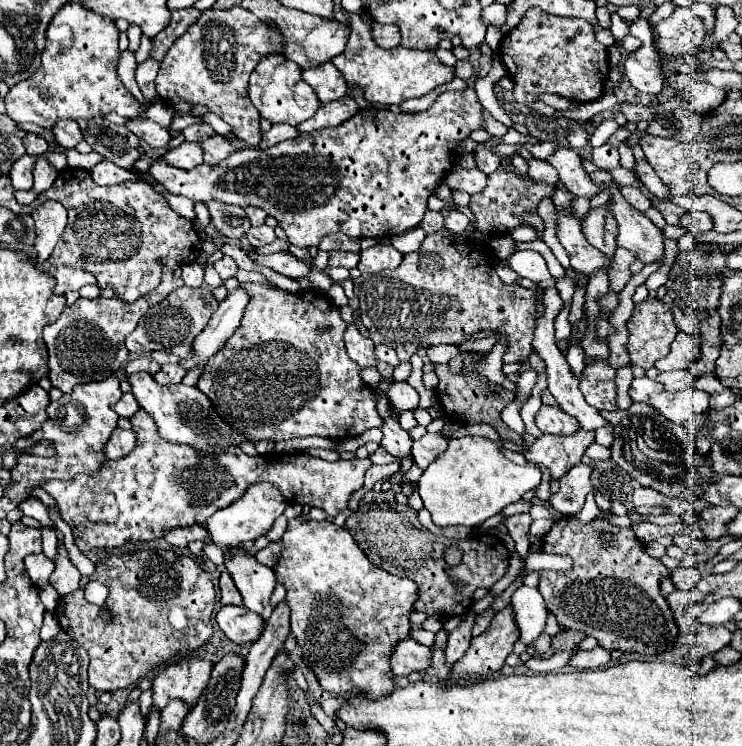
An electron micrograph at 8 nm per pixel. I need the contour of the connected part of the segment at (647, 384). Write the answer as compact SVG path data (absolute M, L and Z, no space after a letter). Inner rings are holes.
M643 376L643 378L633 378L633 384L629 388L629 396L633 402L647 402L651 394L661 392L661 384L657 384L655 380Z

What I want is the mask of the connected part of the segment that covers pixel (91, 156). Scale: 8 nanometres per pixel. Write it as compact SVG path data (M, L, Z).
M67 149L65 155L67 156L68 166L70 168L84 170L90 170L104 159L103 156L95 151L85 155L77 152L75 149Z

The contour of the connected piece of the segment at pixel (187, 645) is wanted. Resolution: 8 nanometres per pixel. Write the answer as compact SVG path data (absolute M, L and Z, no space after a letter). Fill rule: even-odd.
M143 550L135 554L109 556L99 560L97 572L93 576L85 576L77 592L61 598L61 602L55 608L55 616L61 628L89 652L89 686L93 686L97 692L115 692L133 686L141 676L147 676L151 668L173 660L175 654L183 654L203 646L213 634L213 602L215 588L211 582L211 574L205 572L195 560L179 556L173 550ZM89 580L97 580L109 588L107 608L113 612L113 622L99 620L99 606L87 604L83 586Z

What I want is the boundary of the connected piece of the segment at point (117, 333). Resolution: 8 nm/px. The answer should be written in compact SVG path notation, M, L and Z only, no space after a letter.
M163 268L165 282L161 282L153 292L147 296L141 296L135 302L123 302L121 298L93 298L85 300L79 298L73 306L67 306L61 316L43 328L43 338L49 350L49 374L47 378L55 388L59 388L63 394L71 392L73 386L85 384L85 382L97 382L113 376L129 358L125 348L125 336L131 334L139 322L139 318L149 310L149 306L155 306L167 294L179 286L183 286L181 278L173 276L173 270Z

